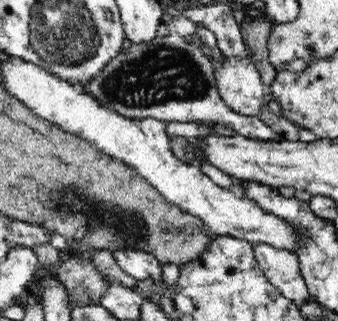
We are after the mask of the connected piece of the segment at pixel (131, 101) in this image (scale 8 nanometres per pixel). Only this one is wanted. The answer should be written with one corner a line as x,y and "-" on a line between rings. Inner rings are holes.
172,32
171,35
157,36
151,43
144,46
131,46
128,53
119,53
111,63
85,88
89,93
97,96
101,103
107,107
112,107
129,118
154,118
165,123
170,122
192,122
196,120
210,121
212,123
225,124
234,129
239,135
244,135
255,140
266,142
281,142
283,138
277,134
265,121
261,121
258,116
245,117
237,115
227,108
221,101
217,90
215,90
215,80
213,80
213,70
211,62
205,54
197,47
193,47
185,40
184,36

